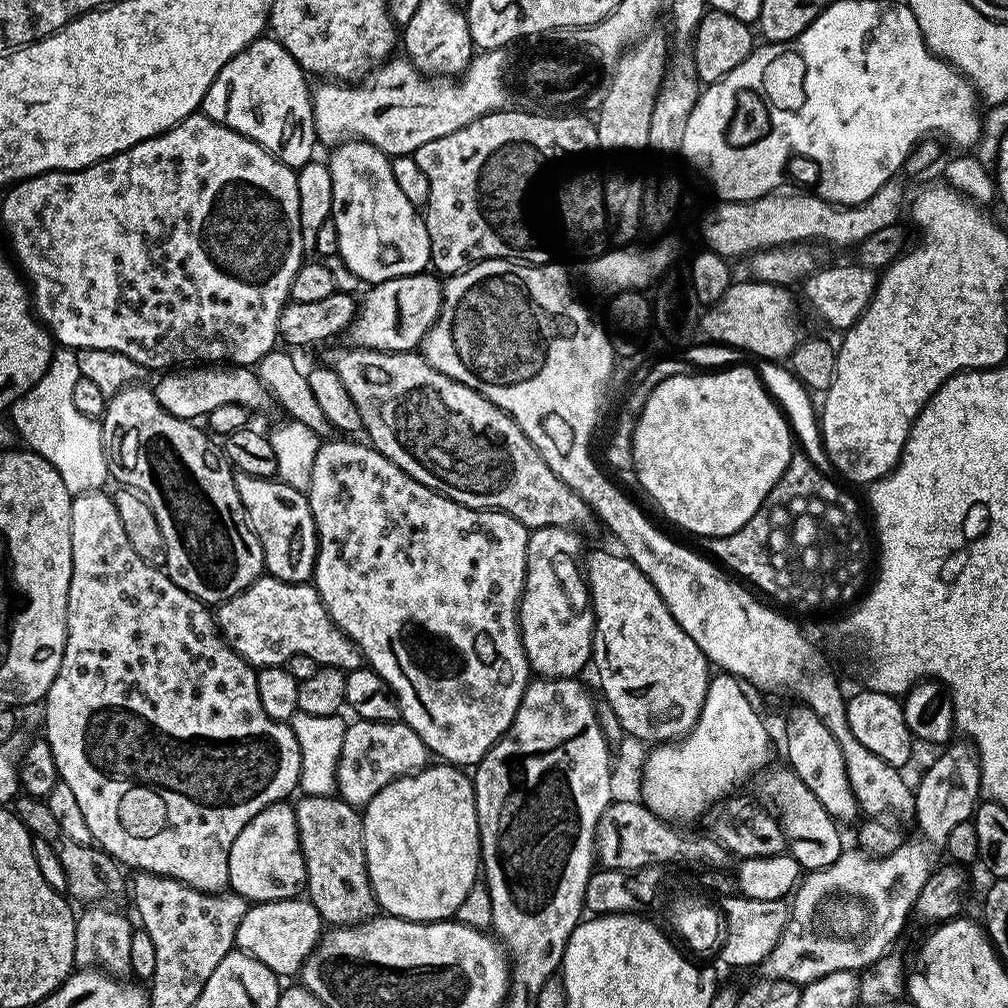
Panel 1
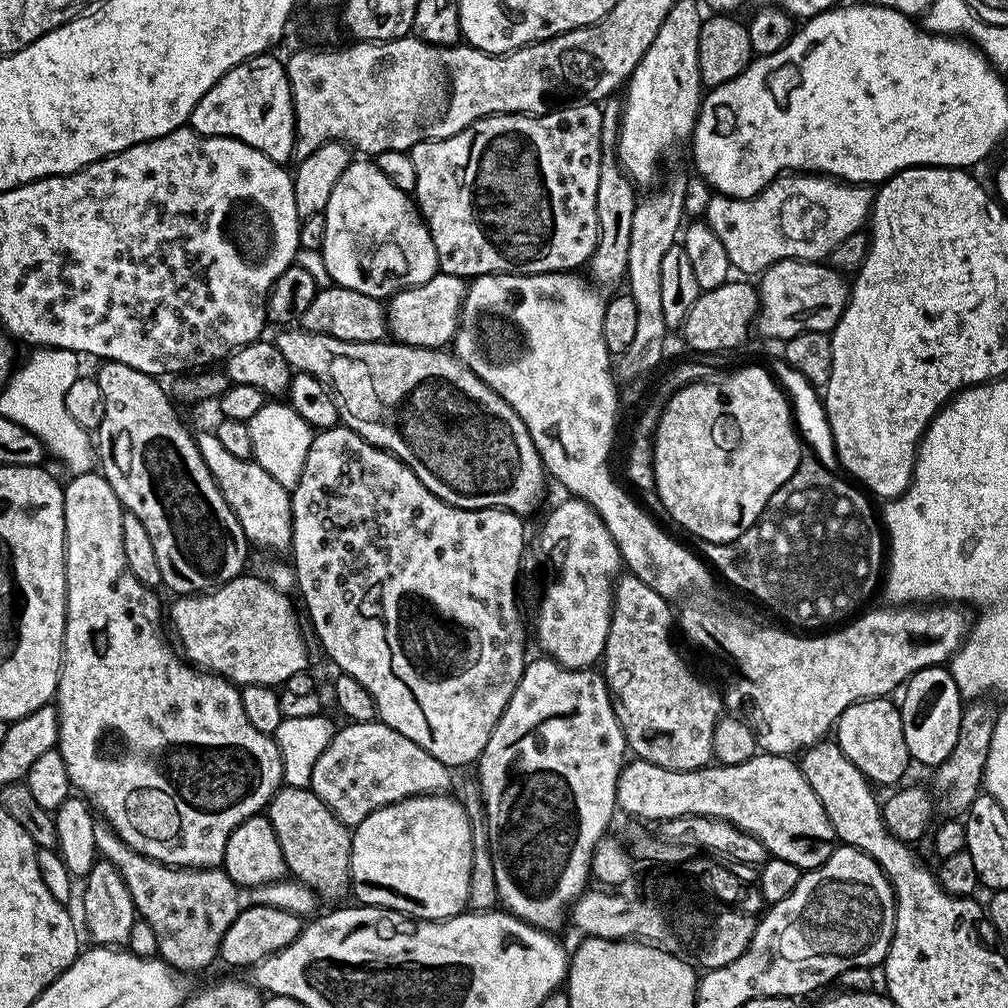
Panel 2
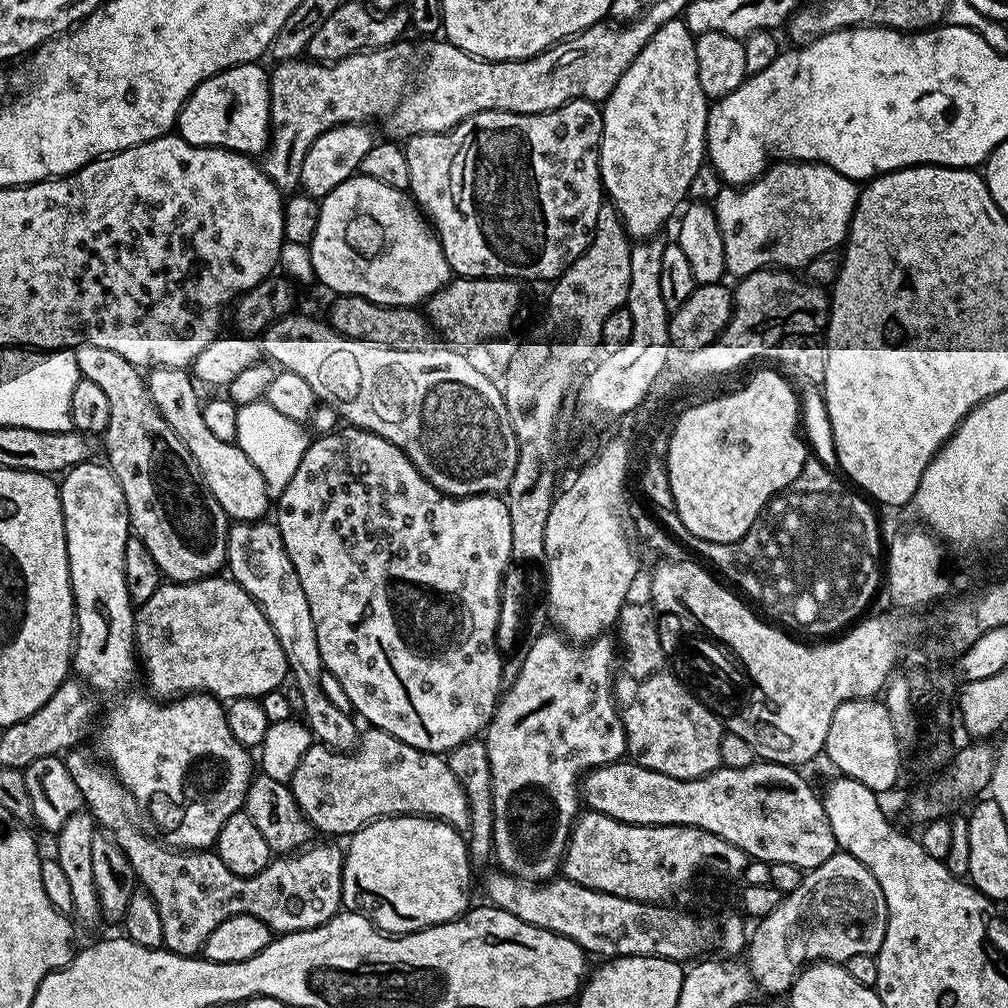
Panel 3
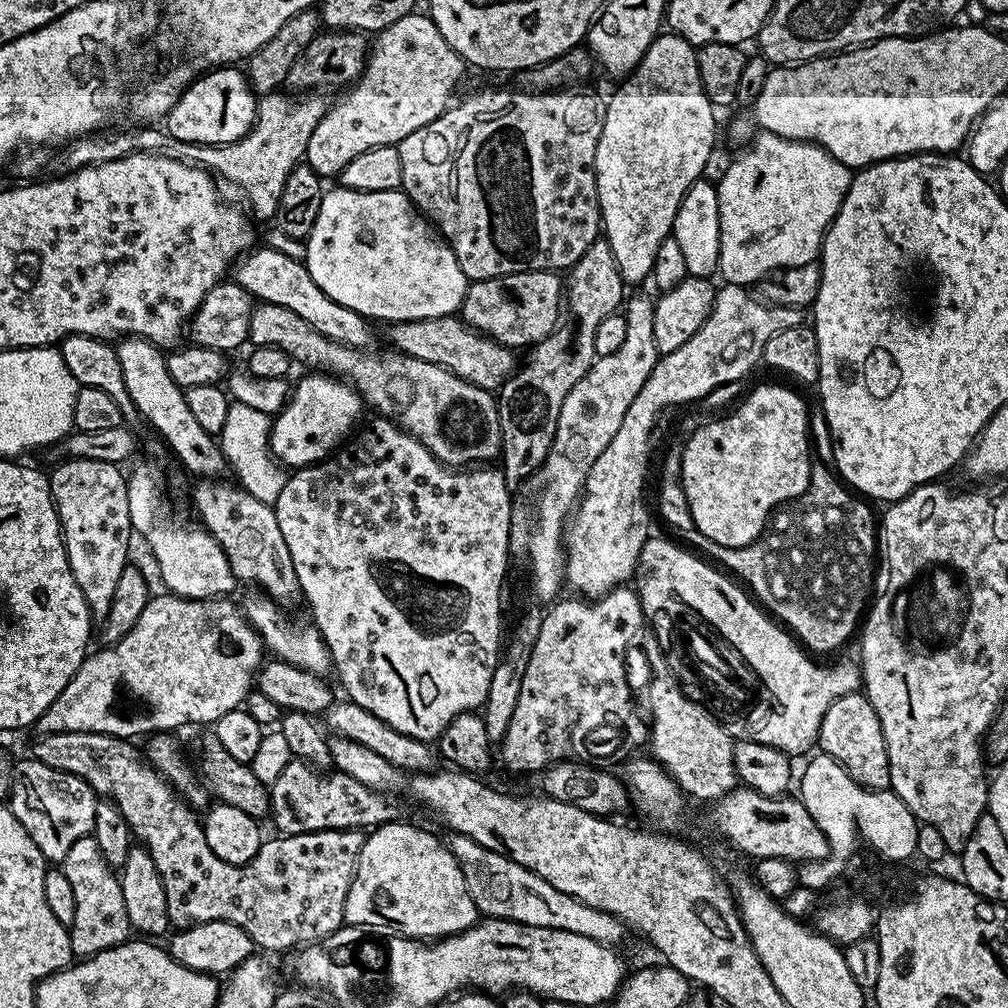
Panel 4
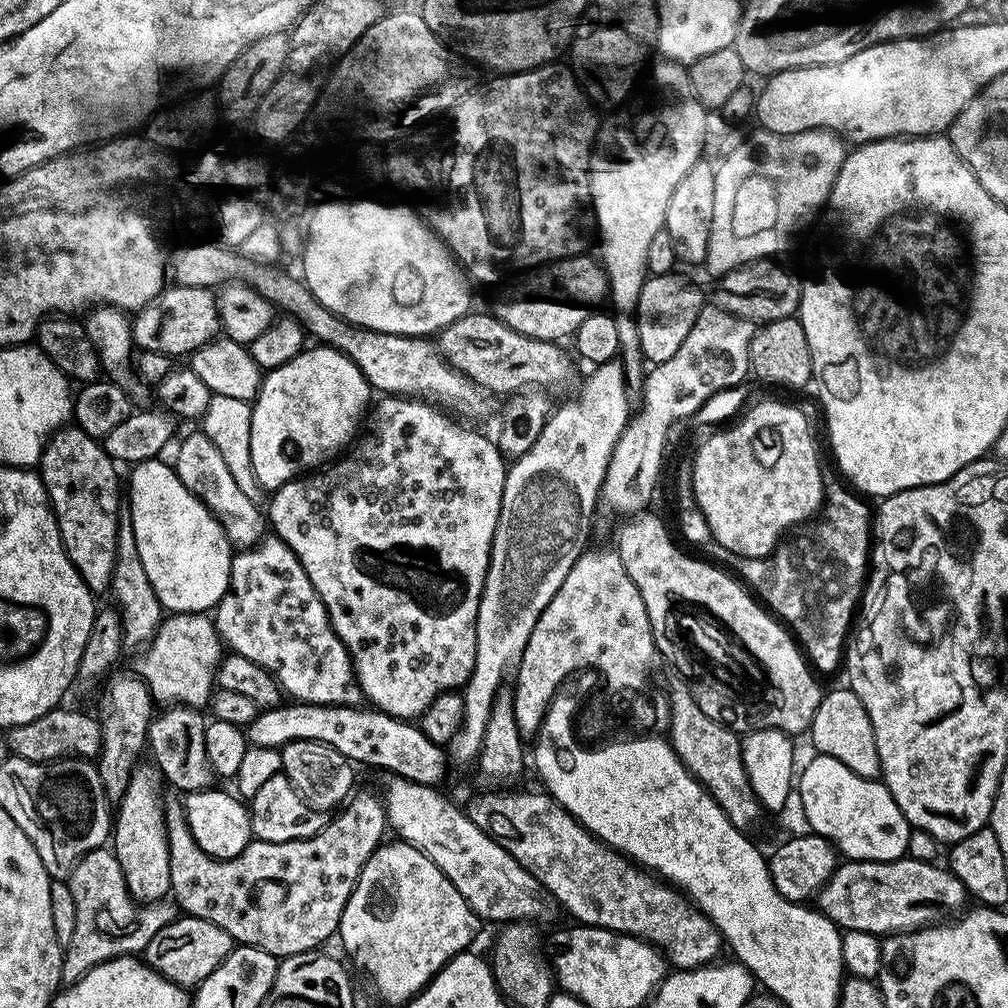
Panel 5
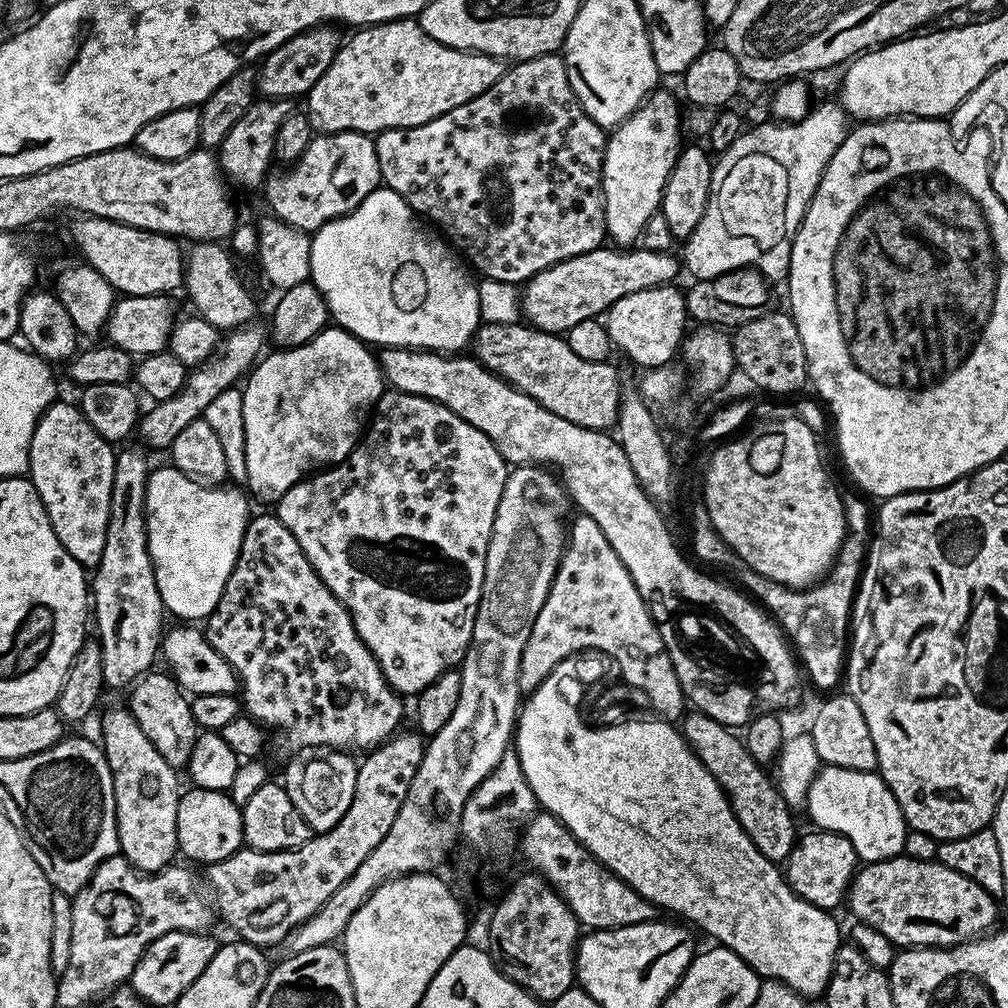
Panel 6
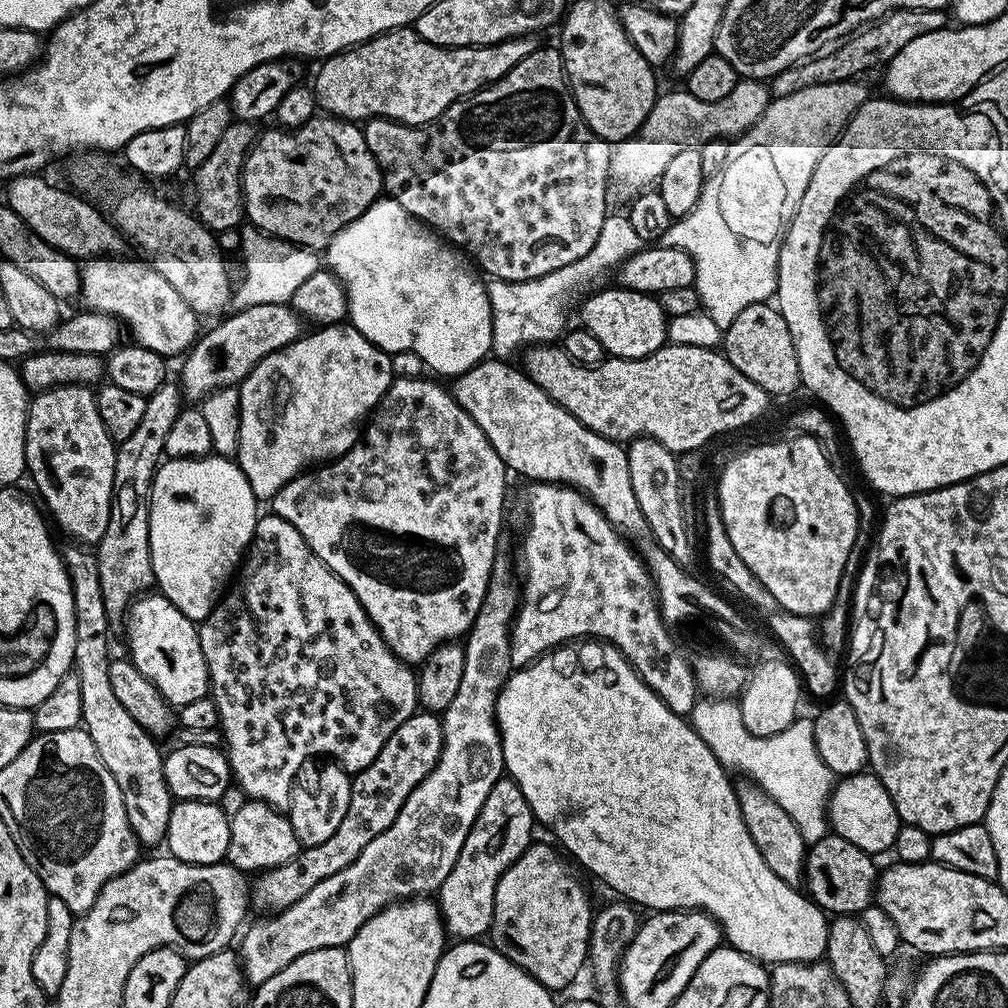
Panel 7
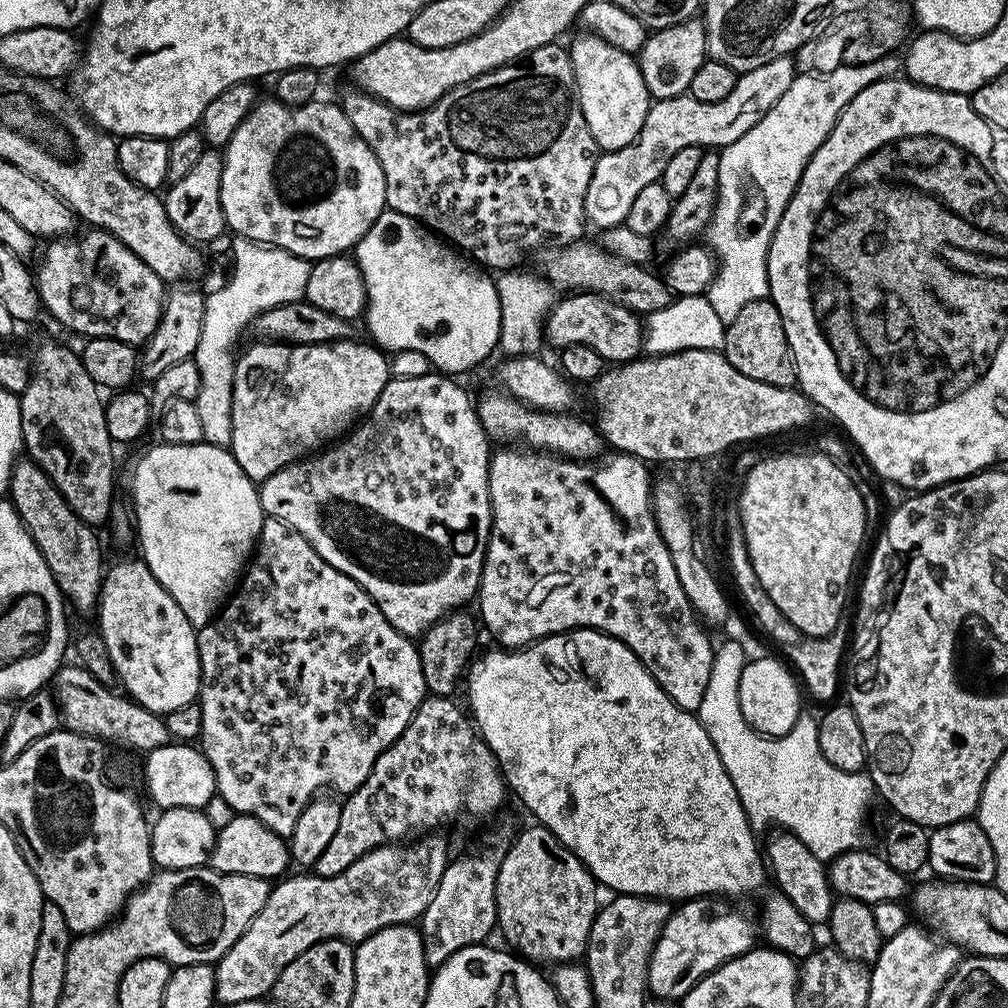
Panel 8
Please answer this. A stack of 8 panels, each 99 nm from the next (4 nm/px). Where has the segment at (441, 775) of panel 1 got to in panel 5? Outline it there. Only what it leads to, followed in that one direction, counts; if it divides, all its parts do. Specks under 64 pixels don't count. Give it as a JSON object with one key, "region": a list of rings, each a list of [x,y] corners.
{"region":[[[403,842],[396,844],[381,843],[372,851],[372,857],[364,863],[362,874],[358,878],[356,888],[344,907],[340,919],[338,940],[344,943],[352,960],[372,979],[372,988],[380,1000],[388,1004],[407,1005],[416,993],[422,991],[428,981],[460,952],[469,947],[468,944],[480,932],[482,921],[474,909],[458,894],[458,890],[416,848]]]}

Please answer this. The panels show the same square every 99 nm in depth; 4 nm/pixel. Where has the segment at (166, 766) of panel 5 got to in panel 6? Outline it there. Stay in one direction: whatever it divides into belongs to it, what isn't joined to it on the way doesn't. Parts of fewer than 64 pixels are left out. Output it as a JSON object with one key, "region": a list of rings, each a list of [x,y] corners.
{"region":[[[149,671],[140,677],[129,691],[128,709],[138,722],[146,738],[162,754],[172,768],[180,770],[187,767],[192,748],[196,745],[200,729],[194,722],[191,701],[180,685],[166,672]]]}

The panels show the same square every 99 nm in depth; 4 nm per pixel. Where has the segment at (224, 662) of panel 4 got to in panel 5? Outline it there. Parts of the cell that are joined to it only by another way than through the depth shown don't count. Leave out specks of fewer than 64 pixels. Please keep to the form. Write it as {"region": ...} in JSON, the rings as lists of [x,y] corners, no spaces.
{"region":[[[203,612],[165,615],[160,621],[160,629],[148,641],[143,652],[142,675],[153,701],[170,700],[166,702],[188,705],[189,708],[199,710],[211,701],[216,669],[220,667],[220,661],[226,652],[211,615]]]}

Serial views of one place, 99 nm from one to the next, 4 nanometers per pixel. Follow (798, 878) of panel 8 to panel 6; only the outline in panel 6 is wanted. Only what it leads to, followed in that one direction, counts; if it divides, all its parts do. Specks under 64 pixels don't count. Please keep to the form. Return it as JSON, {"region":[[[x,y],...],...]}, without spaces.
{"region":[[[695,710],[689,711],[683,717],[682,731],[684,741],[692,747],[702,766],[706,766],[706,770],[714,774],[714,778],[728,795],[732,812],[754,846],[771,864],[783,865],[796,844],[798,831],[796,832],[796,824],[792,821],[793,809],[782,798],[775,779],[769,773],[767,776],[765,769],[748,753],[747,743],[741,737],[739,740],[736,737],[739,735],[733,729],[714,722],[714,718]]]}

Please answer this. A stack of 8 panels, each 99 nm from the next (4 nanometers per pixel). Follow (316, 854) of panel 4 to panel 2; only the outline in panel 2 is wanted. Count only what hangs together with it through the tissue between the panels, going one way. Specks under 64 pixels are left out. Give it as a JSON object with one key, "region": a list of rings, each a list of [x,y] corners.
{"region":[[[103,818],[94,819],[94,842],[97,853],[112,863],[125,880],[137,917],[154,929],[154,935],[158,938],[159,959],[180,974],[200,972],[212,963],[217,963],[220,943],[226,930],[230,930],[238,914],[242,914],[253,904],[269,904],[301,918],[311,917],[317,911],[316,893],[295,878],[247,888],[234,882],[220,866],[177,868],[171,864],[163,864],[126,846],[126,842],[122,842],[122,838]]]}

